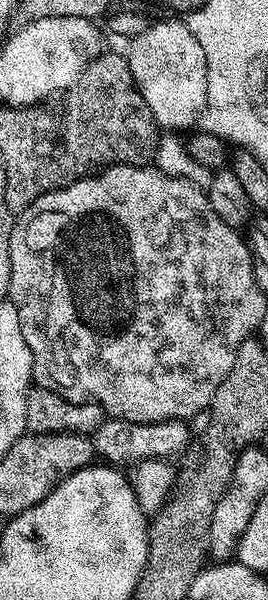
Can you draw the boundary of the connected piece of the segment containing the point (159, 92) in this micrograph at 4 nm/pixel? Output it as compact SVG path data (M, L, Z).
M166 17L163 23L151 22L150 27L132 41L128 58L140 97L144 97L144 105L148 105L155 123L162 129L171 127L185 132L201 120L202 110L206 108L208 61L204 49L200 49L200 41L192 37L185 22L178 20L177 23L174 19L177 18Z

